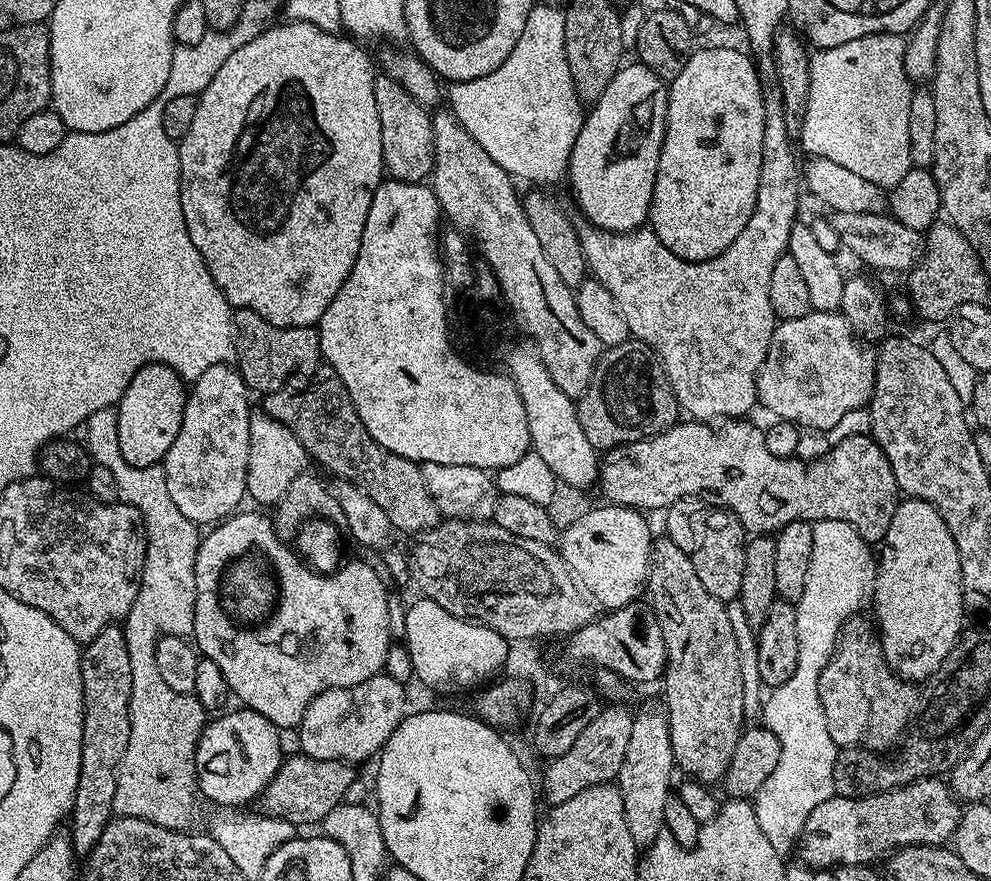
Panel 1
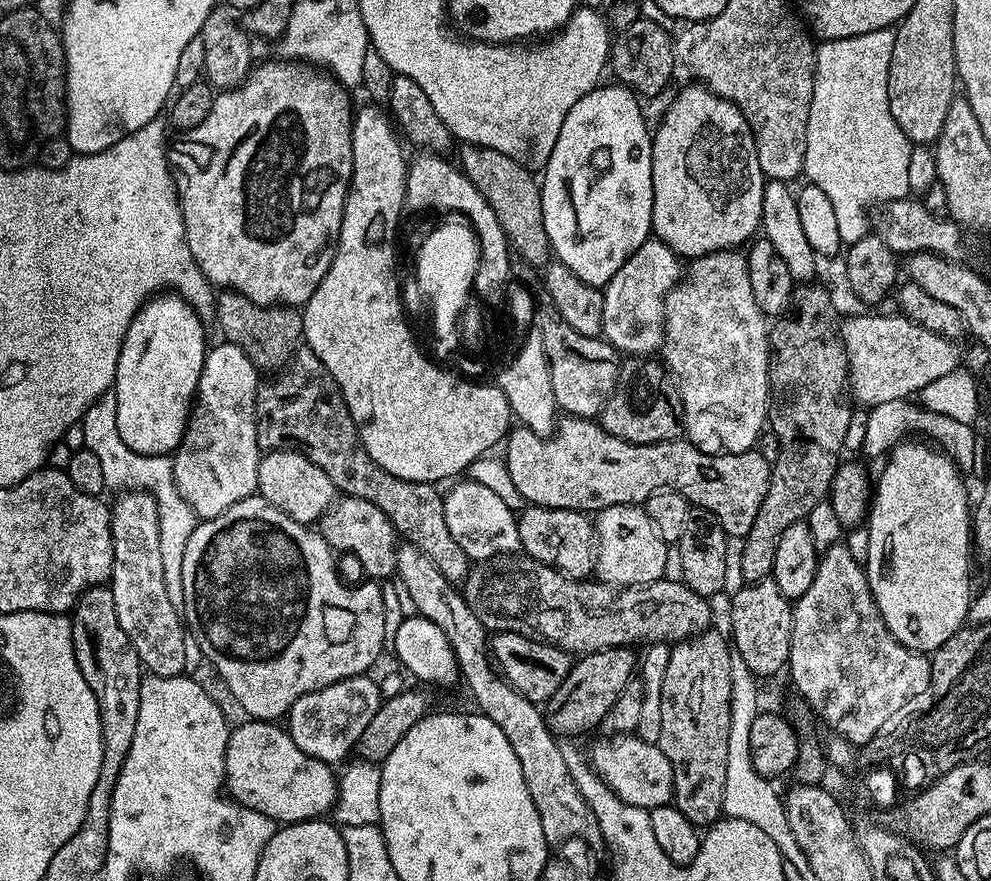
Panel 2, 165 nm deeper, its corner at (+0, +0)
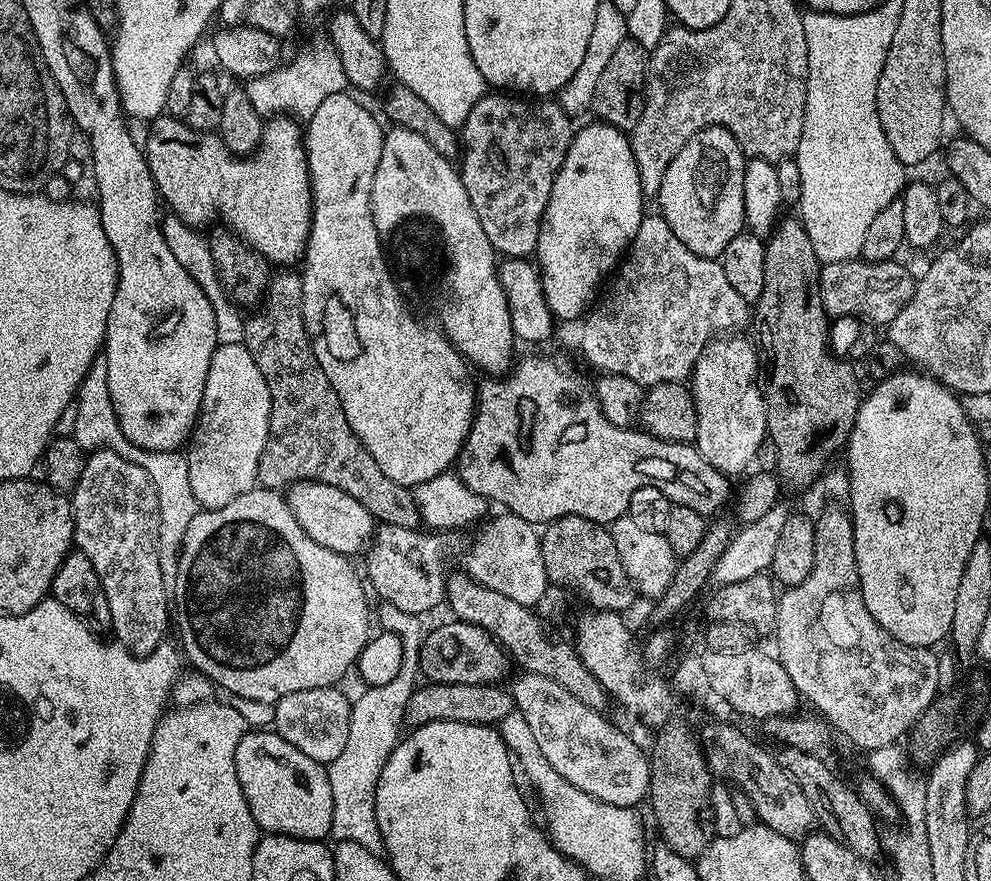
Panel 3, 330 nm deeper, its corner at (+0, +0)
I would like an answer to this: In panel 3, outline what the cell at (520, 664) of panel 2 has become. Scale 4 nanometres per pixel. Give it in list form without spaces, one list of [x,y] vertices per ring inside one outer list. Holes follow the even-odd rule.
[[[453,619],[452,624],[440,624],[418,648],[418,672],[430,684],[496,684],[510,668],[510,660],[500,643],[484,628]]]

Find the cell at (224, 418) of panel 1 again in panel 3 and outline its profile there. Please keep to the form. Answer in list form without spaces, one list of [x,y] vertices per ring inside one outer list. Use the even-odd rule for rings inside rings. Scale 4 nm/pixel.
[[[217,343],[210,358],[210,370],[206,374],[200,416],[196,419],[196,427],[192,429],[192,435],[186,444],[190,486],[201,509],[221,508],[257,487],[258,462],[268,441],[271,409],[270,386],[266,386],[266,378],[262,370],[258,370],[258,362],[254,362],[250,350],[243,343]]]

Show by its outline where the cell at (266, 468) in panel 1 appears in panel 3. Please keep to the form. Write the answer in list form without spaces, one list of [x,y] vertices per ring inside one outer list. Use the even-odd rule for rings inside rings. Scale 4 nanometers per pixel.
[[[300,480],[287,489],[286,499],[298,526],[306,530],[318,546],[326,546],[326,550],[334,550],[339,556],[356,558],[371,545],[374,539],[374,521],[372,515],[350,494],[338,490],[338,486],[326,486],[326,482]]]

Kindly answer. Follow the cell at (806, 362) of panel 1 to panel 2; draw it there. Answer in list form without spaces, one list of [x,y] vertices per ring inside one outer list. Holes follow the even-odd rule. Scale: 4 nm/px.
[[[903,314],[852,316],[845,324],[843,321],[839,329],[840,341],[848,352],[847,391],[860,406],[907,400],[935,379],[959,369],[962,364],[960,352],[949,337],[934,334]]]

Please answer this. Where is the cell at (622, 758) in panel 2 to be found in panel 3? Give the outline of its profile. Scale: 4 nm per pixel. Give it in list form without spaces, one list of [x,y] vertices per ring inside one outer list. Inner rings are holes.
[[[521,673],[510,684],[510,691],[515,709],[526,718],[538,748],[562,778],[607,804],[636,808],[643,800],[645,803],[652,787],[649,757],[599,709],[586,706],[558,682],[532,673]]]

